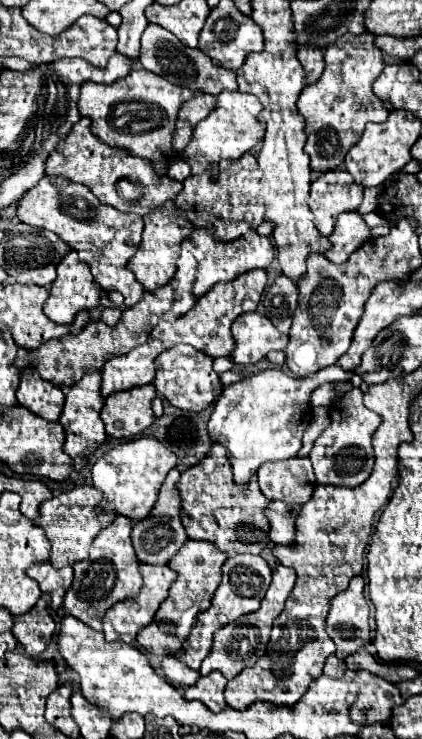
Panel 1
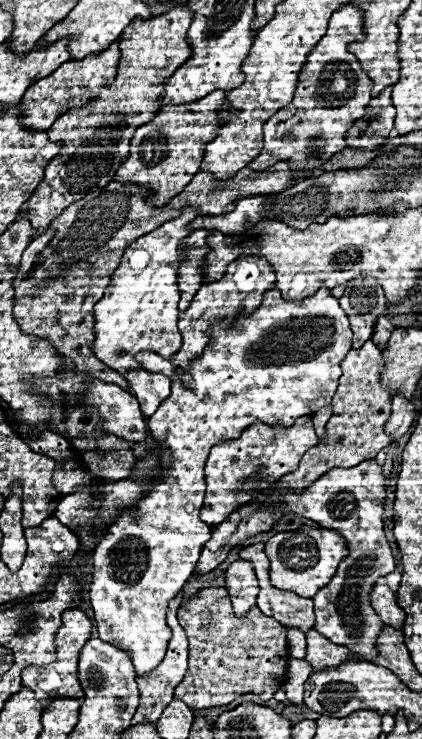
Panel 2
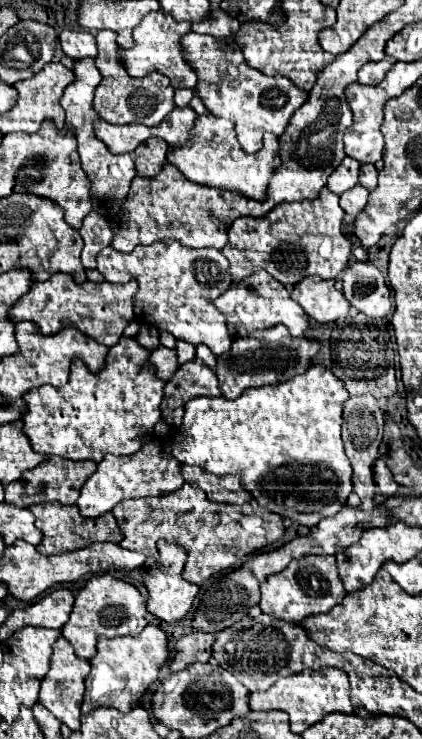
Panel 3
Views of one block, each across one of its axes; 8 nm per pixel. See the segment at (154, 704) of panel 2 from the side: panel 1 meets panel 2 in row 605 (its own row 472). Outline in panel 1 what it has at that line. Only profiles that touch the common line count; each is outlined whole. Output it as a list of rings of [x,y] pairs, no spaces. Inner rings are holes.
[[[176,468],[172,472],[168,472],[168,476],[164,480],[164,488],[160,490],[160,496],[156,500],[156,508],[152,508],[148,518],[144,518],[140,522],[134,522],[132,542],[134,542],[134,548],[136,548],[136,554],[138,554],[140,562],[146,562],[146,564],[168,564],[170,558],[188,540],[186,528],[184,528],[182,518],[180,518],[182,504],[180,504],[180,490],[176,488],[178,480],[180,480],[180,472]]]

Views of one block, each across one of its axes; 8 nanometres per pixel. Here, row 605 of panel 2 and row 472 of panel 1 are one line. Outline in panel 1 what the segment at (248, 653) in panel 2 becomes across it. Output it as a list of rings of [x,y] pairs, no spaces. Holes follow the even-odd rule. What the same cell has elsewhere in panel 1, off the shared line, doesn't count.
[[[214,444],[210,454],[190,470],[182,472],[178,482],[182,492],[182,520],[186,532],[194,540],[214,542],[226,554],[244,554],[240,552],[238,542],[268,542],[268,518],[264,516],[264,508],[268,500],[262,496],[256,478],[248,488],[236,488],[232,480],[232,470],[228,468],[226,452],[220,444]]]

